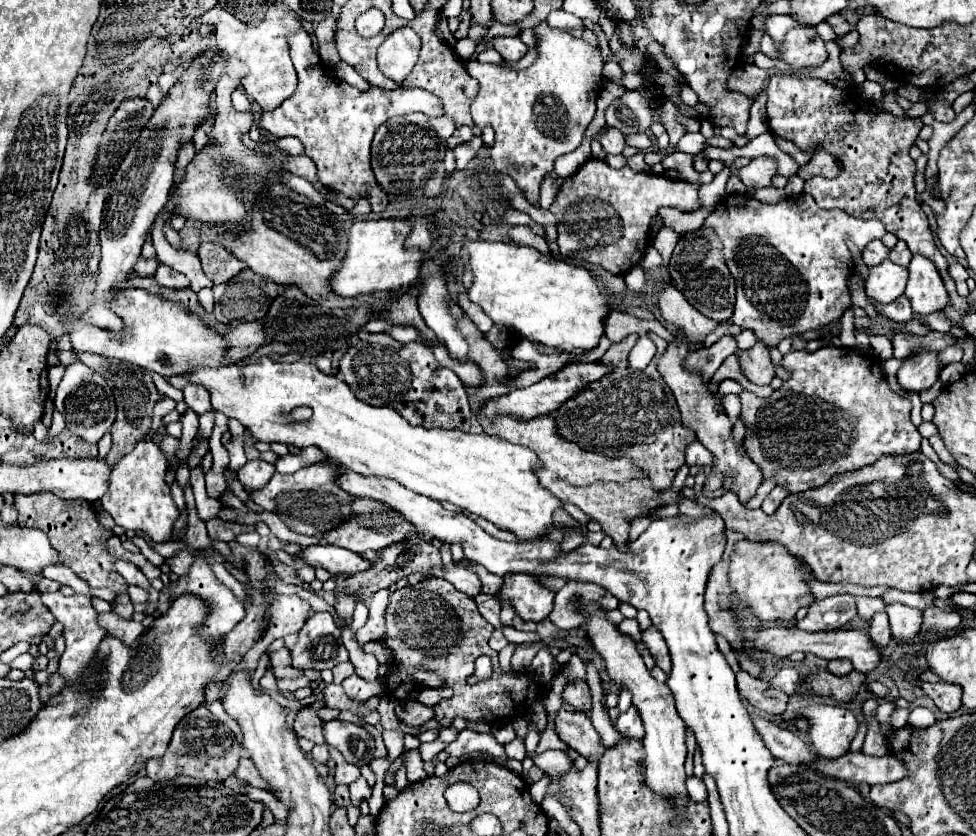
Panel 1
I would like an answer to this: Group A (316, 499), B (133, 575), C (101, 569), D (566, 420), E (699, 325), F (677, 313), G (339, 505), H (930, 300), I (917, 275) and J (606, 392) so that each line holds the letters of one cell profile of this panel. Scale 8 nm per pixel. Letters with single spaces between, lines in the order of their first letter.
A G
B
C
D J
E F
H I

